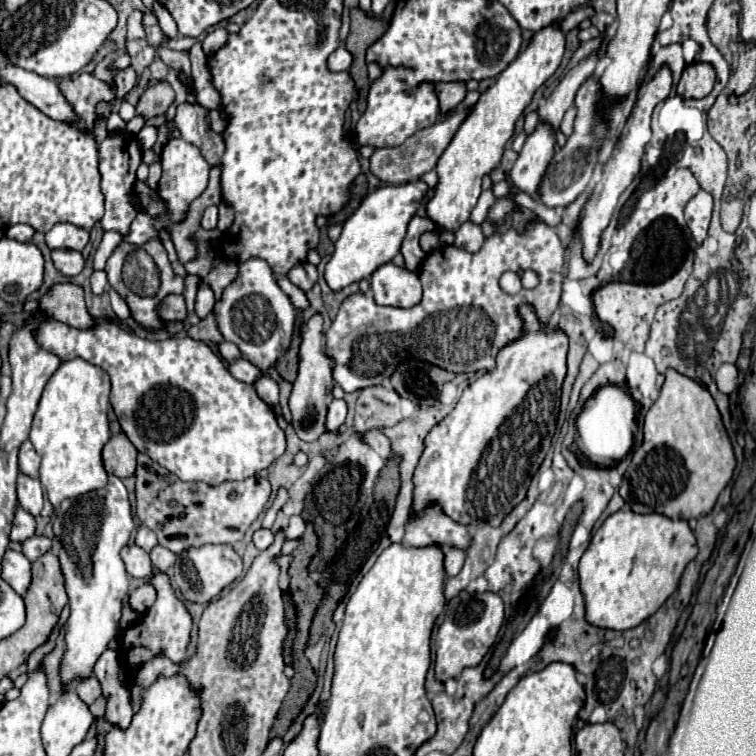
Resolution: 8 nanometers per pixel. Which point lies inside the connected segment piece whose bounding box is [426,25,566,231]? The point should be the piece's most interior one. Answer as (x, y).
(477, 147)

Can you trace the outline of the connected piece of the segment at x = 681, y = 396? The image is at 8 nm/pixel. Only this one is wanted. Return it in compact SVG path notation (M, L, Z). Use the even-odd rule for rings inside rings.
M668 369L660 397L644 417L644 441L632 453L618 491L634 513L662 513L670 519L702 517L712 511L720 491L732 479L734 467L730 437L708 389L676 369Z

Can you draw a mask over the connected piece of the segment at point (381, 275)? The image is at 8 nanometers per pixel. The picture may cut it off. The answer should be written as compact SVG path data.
M386 263L378 267L370 277L372 295L378 305L384 307L414 307L422 299L422 285L416 273L396 267L394 263Z

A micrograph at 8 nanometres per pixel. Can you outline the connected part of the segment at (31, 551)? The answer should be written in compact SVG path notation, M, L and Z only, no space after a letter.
M34 535L26 541L22 541L22 553L30 559L30 561L36 561L40 555L44 555L48 549L52 547L52 541L48 537L42 537L42 535Z

